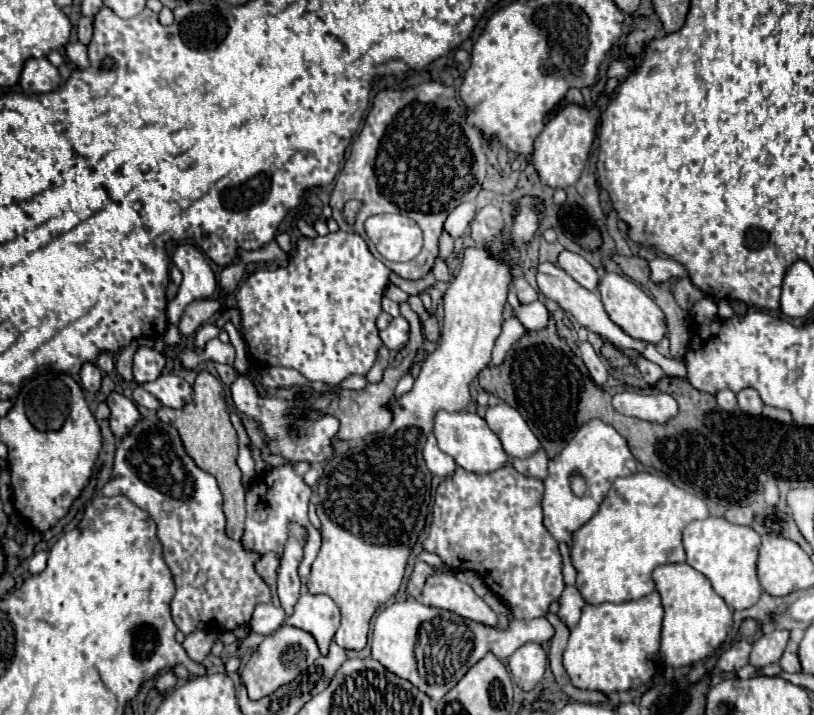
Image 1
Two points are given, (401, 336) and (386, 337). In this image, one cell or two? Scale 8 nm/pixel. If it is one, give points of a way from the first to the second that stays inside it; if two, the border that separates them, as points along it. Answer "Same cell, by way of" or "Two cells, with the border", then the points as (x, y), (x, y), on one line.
Same cell, by way of (395, 338), (387, 341)

